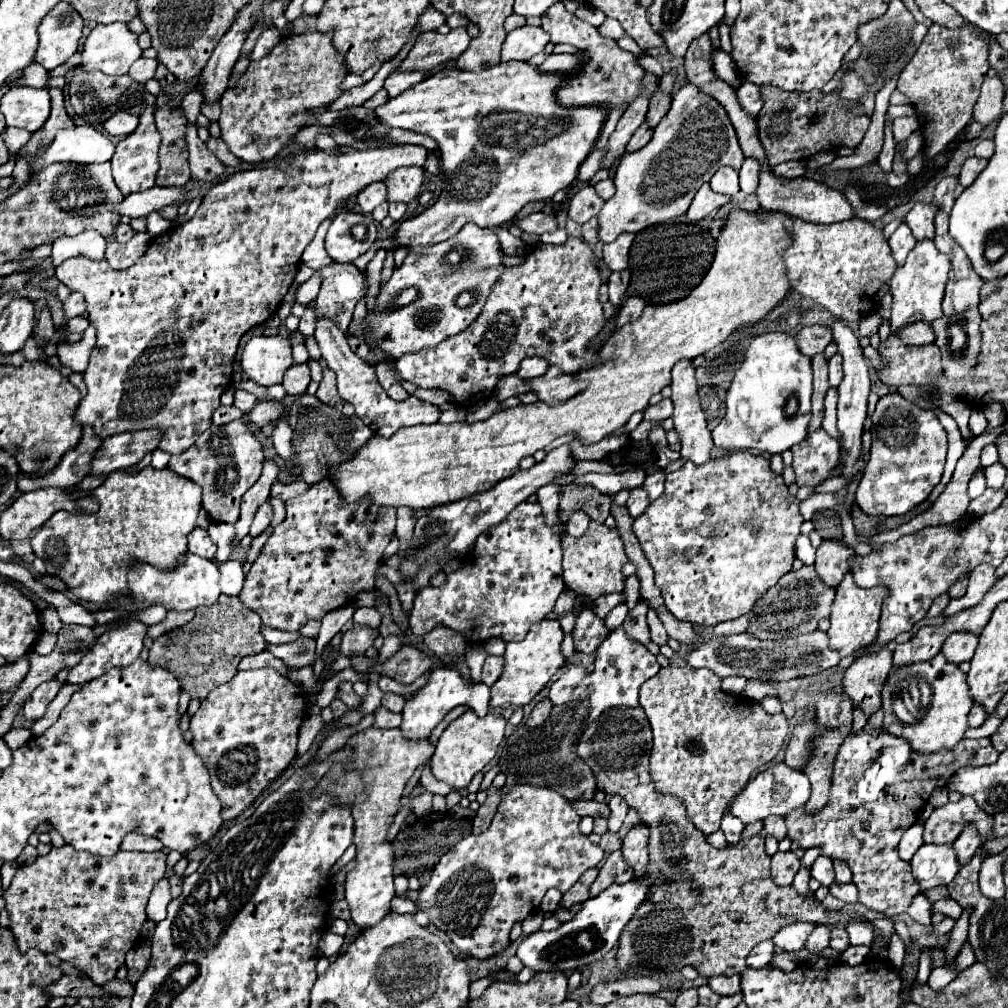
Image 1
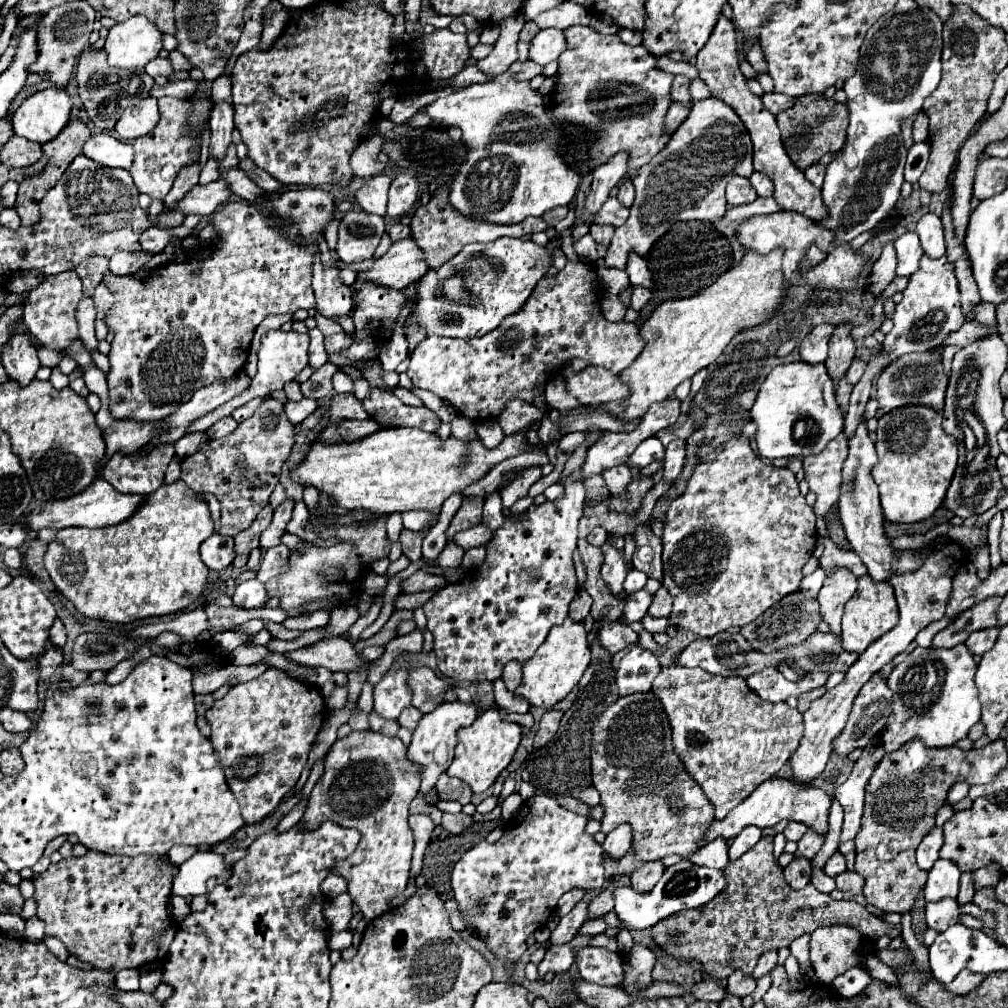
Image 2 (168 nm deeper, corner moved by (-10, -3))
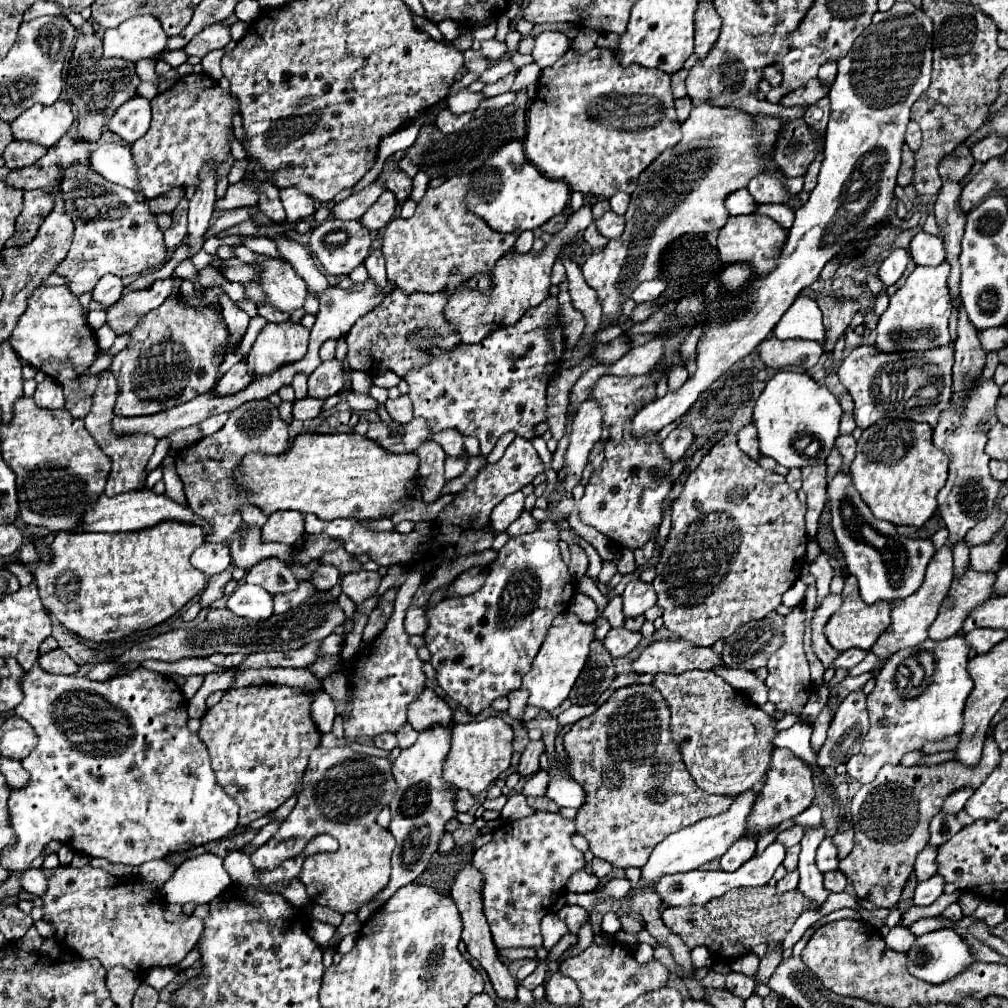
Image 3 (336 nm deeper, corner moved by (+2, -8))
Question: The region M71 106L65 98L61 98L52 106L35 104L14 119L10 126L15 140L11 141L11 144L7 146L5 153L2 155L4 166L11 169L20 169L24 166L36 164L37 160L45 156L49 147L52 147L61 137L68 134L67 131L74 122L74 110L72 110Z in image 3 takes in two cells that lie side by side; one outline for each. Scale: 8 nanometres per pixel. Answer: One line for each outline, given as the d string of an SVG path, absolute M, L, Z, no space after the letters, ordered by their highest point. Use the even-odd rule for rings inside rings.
M65 98L57 100L52 106L31 106L10 123L13 137L19 141L42 144L47 149L52 147L68 134L67 131L74 122L74 110L71 106Z
M12 140L2 155L4 166L11 169L20 169L24 166L32 166L45 156L47 147L29 141Z

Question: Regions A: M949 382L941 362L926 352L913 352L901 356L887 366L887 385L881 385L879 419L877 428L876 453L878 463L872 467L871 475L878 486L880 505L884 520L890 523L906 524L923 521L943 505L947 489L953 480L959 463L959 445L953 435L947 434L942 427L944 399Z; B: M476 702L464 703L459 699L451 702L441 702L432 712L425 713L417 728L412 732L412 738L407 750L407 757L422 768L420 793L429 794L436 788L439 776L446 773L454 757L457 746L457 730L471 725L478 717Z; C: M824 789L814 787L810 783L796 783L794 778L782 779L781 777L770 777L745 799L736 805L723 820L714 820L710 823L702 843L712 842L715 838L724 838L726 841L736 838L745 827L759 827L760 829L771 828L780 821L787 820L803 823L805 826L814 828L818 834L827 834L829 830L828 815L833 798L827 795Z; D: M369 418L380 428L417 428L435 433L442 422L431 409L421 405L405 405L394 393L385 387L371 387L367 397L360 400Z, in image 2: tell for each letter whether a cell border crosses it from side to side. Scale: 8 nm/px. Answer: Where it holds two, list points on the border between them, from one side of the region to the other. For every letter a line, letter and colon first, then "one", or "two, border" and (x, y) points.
A: two, border (941, 412), (931, 406), (917, 403), (893, 408), (878, 417)
B: one
C: one
D: one

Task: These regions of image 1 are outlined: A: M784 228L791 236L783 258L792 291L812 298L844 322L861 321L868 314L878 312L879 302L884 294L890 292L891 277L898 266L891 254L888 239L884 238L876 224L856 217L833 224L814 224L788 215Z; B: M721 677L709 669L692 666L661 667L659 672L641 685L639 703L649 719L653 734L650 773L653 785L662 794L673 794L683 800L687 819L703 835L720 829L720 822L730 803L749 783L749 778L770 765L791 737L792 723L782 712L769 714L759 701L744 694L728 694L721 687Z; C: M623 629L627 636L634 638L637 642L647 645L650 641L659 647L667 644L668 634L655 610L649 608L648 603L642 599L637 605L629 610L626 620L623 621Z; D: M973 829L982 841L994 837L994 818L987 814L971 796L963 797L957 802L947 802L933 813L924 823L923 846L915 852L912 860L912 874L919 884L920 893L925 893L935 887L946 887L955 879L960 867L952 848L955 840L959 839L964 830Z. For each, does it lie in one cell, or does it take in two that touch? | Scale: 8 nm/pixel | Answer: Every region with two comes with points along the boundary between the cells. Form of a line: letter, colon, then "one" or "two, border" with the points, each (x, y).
A: one
B: one
C: two, border (649, 608), (645, 619), (648, 635), (651, 640)
D: two, border (924, 843), (946, 843), (951, 846)

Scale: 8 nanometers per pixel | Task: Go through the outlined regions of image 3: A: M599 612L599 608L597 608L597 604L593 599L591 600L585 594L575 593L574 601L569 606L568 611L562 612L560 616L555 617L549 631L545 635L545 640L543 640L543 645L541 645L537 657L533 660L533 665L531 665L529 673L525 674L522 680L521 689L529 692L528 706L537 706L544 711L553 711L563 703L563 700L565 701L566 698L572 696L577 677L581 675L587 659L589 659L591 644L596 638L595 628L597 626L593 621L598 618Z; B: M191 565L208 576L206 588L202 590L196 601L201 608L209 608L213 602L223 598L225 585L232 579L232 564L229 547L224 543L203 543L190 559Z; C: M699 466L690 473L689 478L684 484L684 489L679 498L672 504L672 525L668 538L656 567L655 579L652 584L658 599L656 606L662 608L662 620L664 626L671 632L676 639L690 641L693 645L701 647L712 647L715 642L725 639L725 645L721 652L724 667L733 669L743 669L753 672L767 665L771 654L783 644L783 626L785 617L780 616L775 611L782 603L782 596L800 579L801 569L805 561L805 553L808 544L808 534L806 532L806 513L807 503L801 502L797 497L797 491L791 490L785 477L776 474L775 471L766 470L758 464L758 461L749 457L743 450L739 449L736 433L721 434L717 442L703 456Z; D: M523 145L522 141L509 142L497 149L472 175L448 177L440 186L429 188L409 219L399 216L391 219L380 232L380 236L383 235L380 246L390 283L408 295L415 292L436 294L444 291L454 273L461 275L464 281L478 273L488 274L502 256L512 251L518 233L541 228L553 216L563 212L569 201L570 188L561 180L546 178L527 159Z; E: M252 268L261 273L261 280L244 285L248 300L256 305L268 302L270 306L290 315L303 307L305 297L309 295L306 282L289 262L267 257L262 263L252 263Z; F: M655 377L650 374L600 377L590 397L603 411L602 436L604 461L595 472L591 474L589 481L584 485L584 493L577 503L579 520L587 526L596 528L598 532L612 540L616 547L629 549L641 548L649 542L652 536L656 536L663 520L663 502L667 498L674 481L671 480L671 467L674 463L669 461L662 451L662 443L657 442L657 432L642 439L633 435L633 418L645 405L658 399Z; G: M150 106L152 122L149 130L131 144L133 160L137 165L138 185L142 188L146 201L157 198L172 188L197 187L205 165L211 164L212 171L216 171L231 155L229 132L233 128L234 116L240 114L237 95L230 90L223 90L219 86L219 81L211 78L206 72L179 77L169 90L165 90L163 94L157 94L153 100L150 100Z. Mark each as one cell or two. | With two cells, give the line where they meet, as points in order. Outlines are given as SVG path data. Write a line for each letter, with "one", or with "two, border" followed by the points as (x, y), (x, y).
A: two, border (568, 611), (572, 611), (582, 621), (592, 622)
B: two, border (231, 562), (228, 567), (219, 573), (208, 577)
C: two, border (774, 611), (769, 611), (763, 617), (744, 623), (724, 638)
D: two, border (472, 175), (465, 196), (465, 206), (495, 231), (517, 233)
E: one
F: one
G: one

